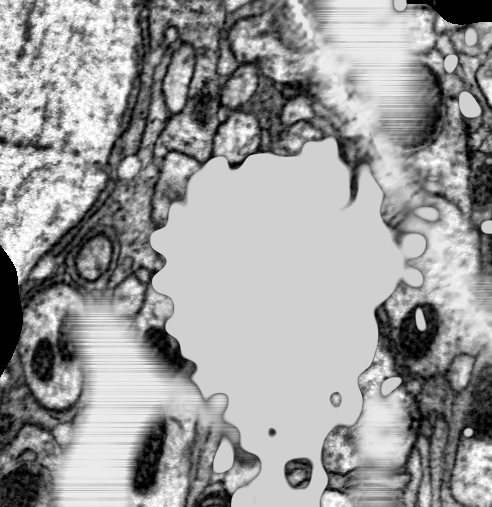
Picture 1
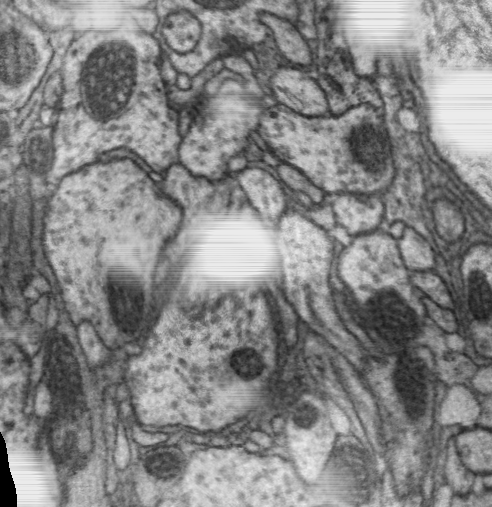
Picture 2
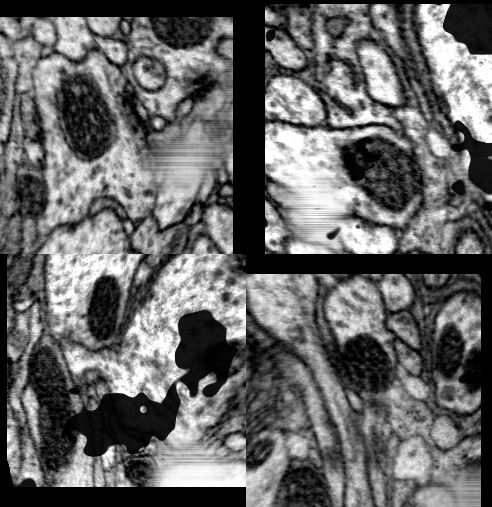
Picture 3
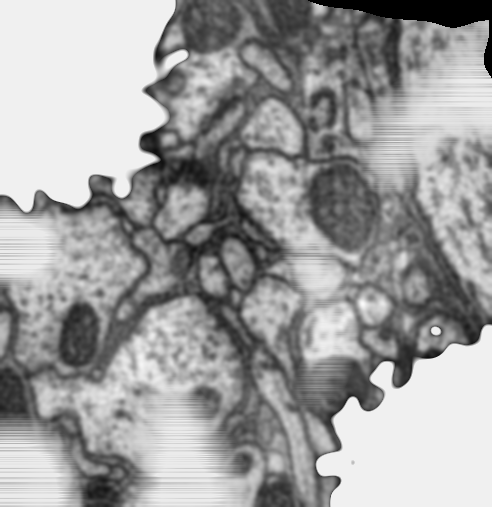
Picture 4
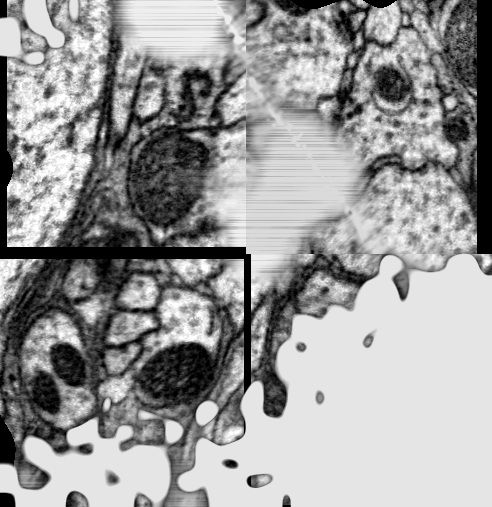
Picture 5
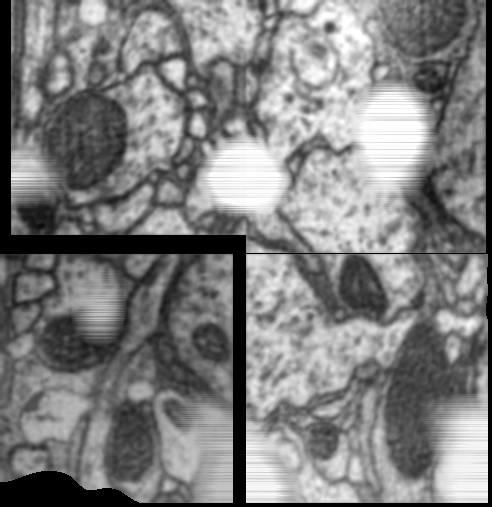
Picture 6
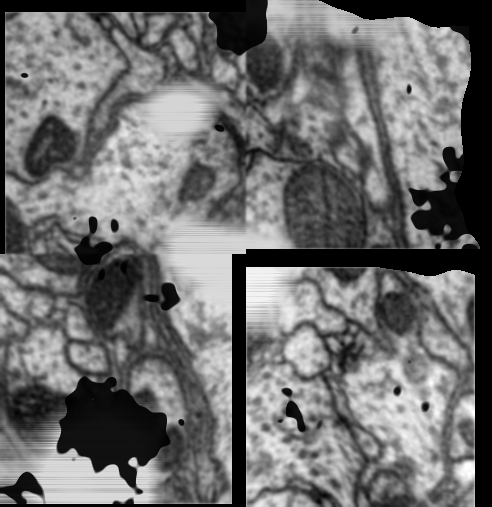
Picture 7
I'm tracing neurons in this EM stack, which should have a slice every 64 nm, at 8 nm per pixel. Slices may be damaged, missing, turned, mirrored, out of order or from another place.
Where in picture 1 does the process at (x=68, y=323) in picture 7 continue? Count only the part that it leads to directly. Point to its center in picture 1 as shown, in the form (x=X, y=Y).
(x=129, y=298)

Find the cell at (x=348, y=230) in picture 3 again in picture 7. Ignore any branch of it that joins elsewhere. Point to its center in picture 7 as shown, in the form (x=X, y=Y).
(x=35, y=304)

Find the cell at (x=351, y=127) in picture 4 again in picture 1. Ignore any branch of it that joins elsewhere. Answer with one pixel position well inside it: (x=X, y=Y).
(x=176, y=83)

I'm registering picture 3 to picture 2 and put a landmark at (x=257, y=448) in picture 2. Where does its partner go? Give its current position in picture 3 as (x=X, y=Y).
(x=225, y=452)

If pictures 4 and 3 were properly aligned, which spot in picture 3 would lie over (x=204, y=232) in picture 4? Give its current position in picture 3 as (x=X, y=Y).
(x=198, y=213)

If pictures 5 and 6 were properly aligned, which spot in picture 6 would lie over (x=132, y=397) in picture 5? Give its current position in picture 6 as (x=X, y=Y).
(x=36, y=354)

